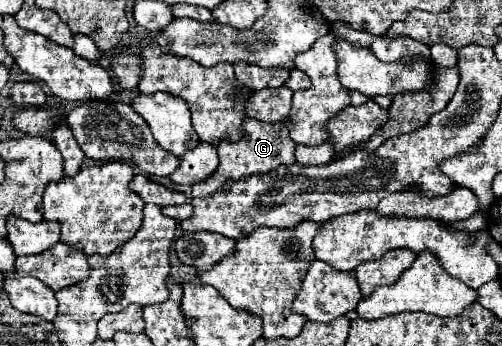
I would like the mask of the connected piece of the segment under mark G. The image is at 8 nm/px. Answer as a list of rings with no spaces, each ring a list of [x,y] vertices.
[[[247,118],[247,122],[243,122],[243,138],[239,142],[221,142],[217,146],[217,154],[221,160],[219,168],[211,178],[193,186],[193,198],[209,198],[213,192],[217,192],[225,184],[227,178],[237,180],[253,174],[267,174],[271,170],[277,170],[283,164],[285,166],[293,164],[295,162],[293,150],[295,150],[295,142],[291,142],[287,134],[287,126],[283,122],[267,124],[267,122]]]

